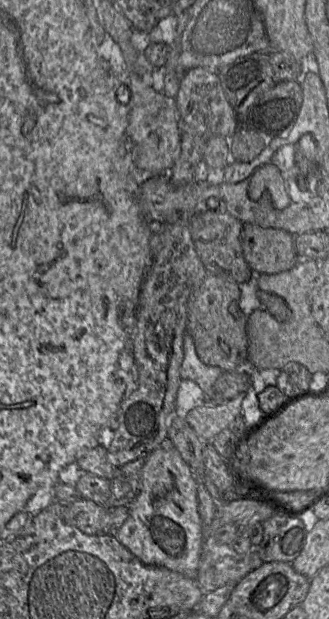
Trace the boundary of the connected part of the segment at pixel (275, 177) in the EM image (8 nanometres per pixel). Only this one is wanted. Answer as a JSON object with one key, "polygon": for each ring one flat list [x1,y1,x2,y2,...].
{"polygon":[[264,165,250,176,248,195,258,203,271,204,282,210,290,204,280,170,274,165]]}

